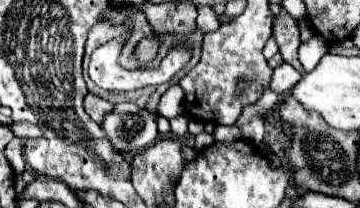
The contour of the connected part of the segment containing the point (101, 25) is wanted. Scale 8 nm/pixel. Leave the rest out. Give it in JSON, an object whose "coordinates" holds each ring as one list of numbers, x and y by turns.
{"coordinates":[[98,22,96,26,92,26,92,30,88,32,88,40,86,40,86,52,84,52,84,68,90,60,90,54,94,52,96,46,106,44,108,40,114,40,122,34,128,32,128,26,112,26,110,22]]}

